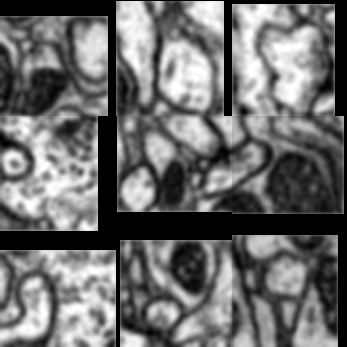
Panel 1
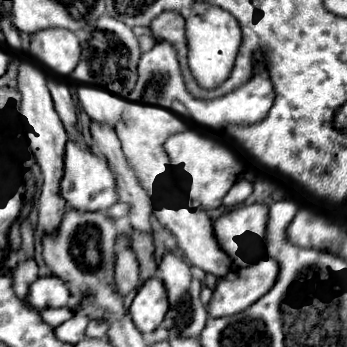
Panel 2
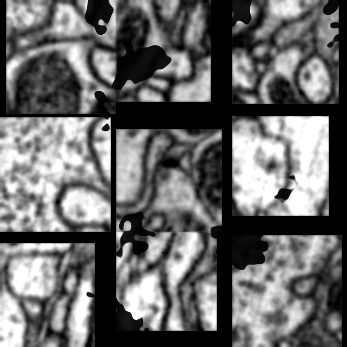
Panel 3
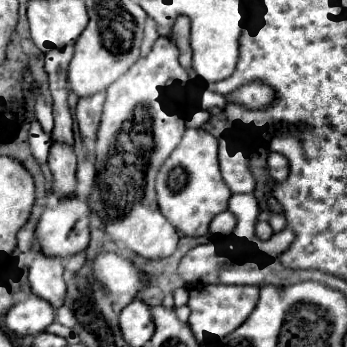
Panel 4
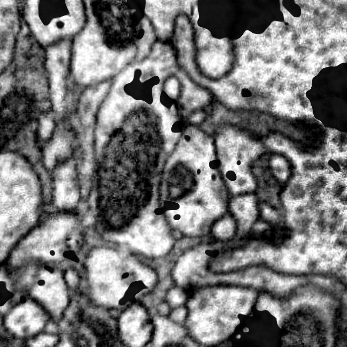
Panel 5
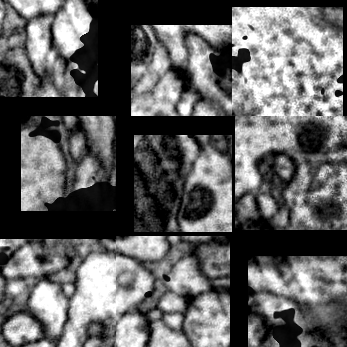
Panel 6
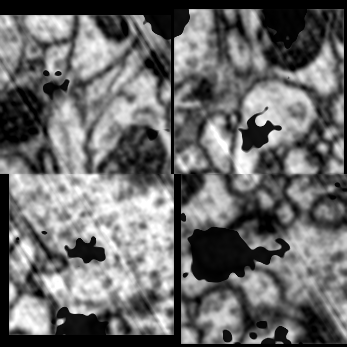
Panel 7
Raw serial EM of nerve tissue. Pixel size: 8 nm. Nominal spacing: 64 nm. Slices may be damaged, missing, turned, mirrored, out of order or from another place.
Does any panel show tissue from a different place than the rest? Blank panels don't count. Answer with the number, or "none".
none

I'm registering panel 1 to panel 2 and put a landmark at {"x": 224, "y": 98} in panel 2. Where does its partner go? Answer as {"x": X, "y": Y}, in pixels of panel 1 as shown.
{"x": 3, "y": 329}

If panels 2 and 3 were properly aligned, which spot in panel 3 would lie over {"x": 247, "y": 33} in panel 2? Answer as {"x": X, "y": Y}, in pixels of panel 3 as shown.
{"x": 86, "y": 136}

